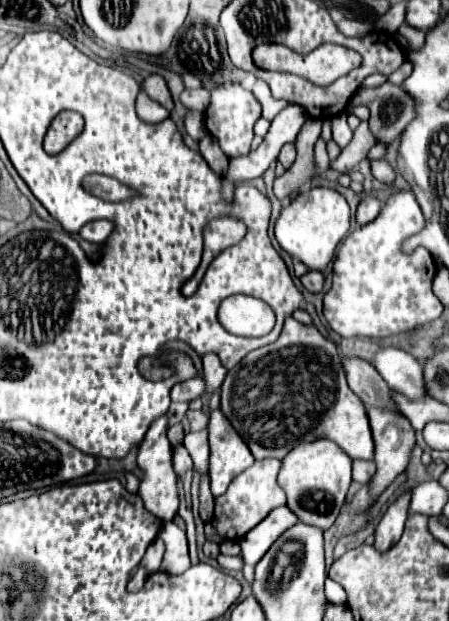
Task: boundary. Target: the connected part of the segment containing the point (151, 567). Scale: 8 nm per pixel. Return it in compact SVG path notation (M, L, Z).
M157 537L157 539L149 545L149 549L147 549L147 553L145 553L145 557L143 557L141 565L143 565L149 573L159 571L161 561L163 561L163 553L165 553L165 543Z

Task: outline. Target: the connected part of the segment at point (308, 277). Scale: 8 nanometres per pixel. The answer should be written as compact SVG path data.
M307 271L303 277L301 277L301 283L303 287L309 291L309 293L321 293L323 285L325 285L325 277L321 271Z

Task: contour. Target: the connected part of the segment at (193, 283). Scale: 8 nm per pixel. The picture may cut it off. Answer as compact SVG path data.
M201 263L201 267L199 267L197 273L195 273L195 279L185 281L185 285L181 287L181 293L183 293L185 297L191 297L191 295L197 291L197 287L199 287L199 283L201 283L201 277L203 277L203 273L205 273L205 267L207 267L207 263Z

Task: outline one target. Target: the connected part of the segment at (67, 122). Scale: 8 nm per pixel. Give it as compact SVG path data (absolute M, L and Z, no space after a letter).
M61 111L45 135L45 151L55 155L63 151L83 131L83 117L75 111Z

